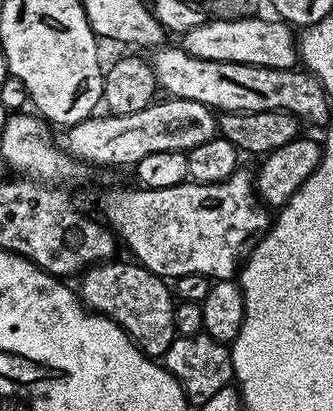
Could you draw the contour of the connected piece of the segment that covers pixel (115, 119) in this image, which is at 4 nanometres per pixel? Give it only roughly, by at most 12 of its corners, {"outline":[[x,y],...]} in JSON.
{"outline":[[163,98],[96,114],[61,144],[76,160],[134,166],[216,139],[201,102]]}

